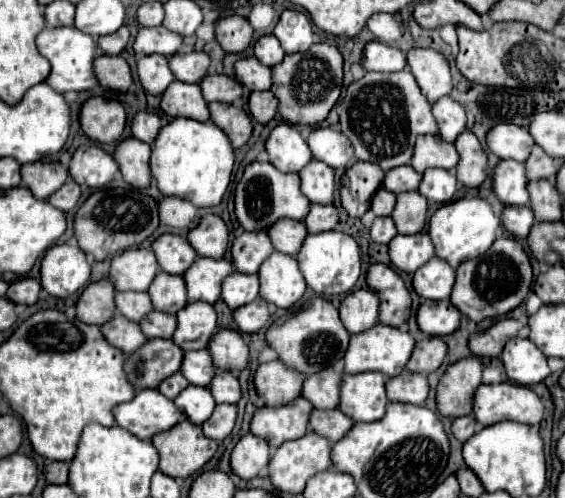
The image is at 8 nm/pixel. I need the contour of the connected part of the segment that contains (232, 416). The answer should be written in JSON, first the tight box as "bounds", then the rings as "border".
{"bounds":[202,405,236,441],"border":[[[216,405],[210,419],[202,423],[202,429],[206,437],[214,441],[222,441],[226,435],[230,435],[234,423],[236,423],[236,405]]]}

